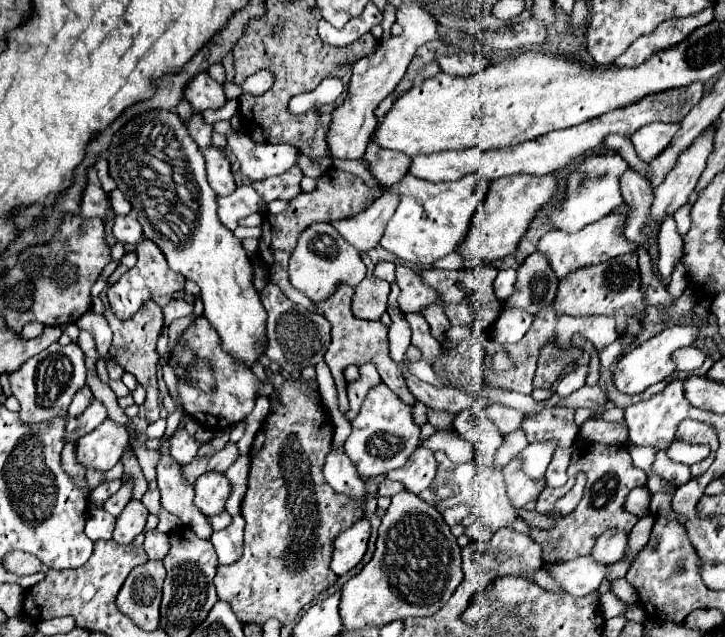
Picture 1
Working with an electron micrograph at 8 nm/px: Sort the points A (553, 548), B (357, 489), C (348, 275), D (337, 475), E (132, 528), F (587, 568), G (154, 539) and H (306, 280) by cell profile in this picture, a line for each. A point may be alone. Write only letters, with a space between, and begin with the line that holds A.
A
B D
C H
E
F
G

